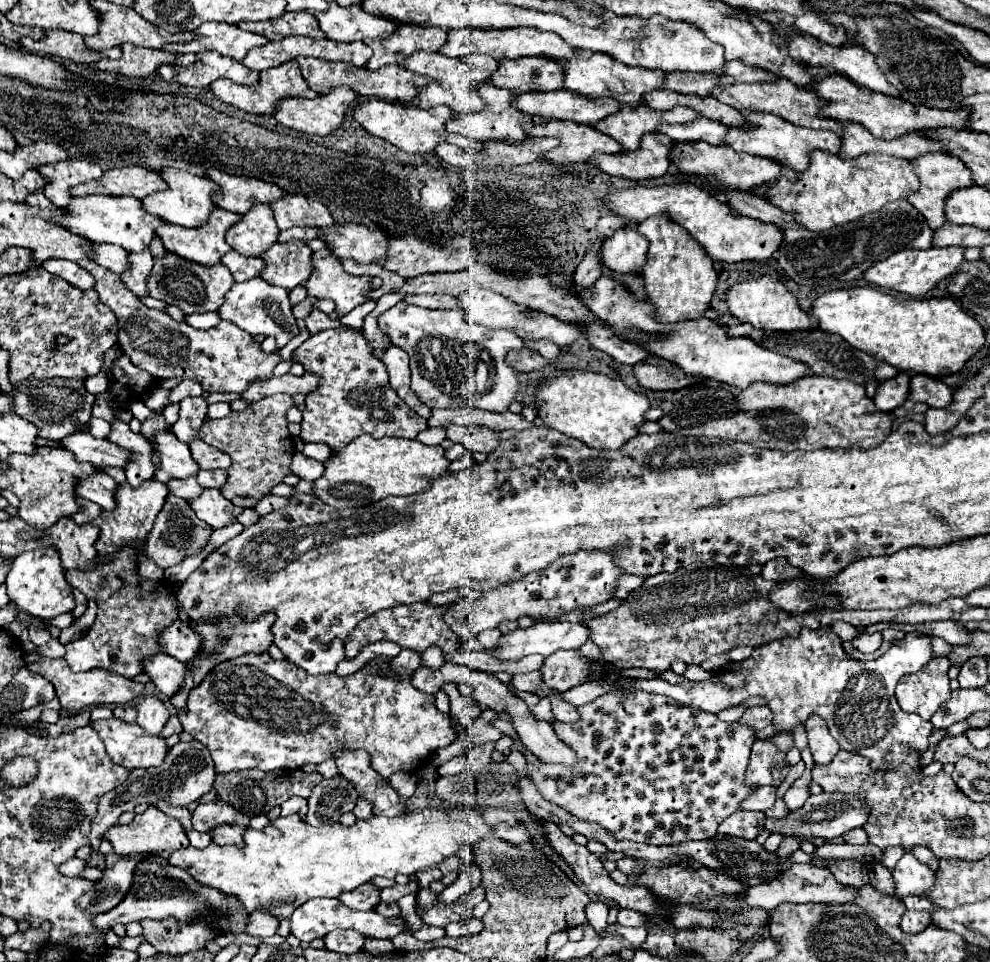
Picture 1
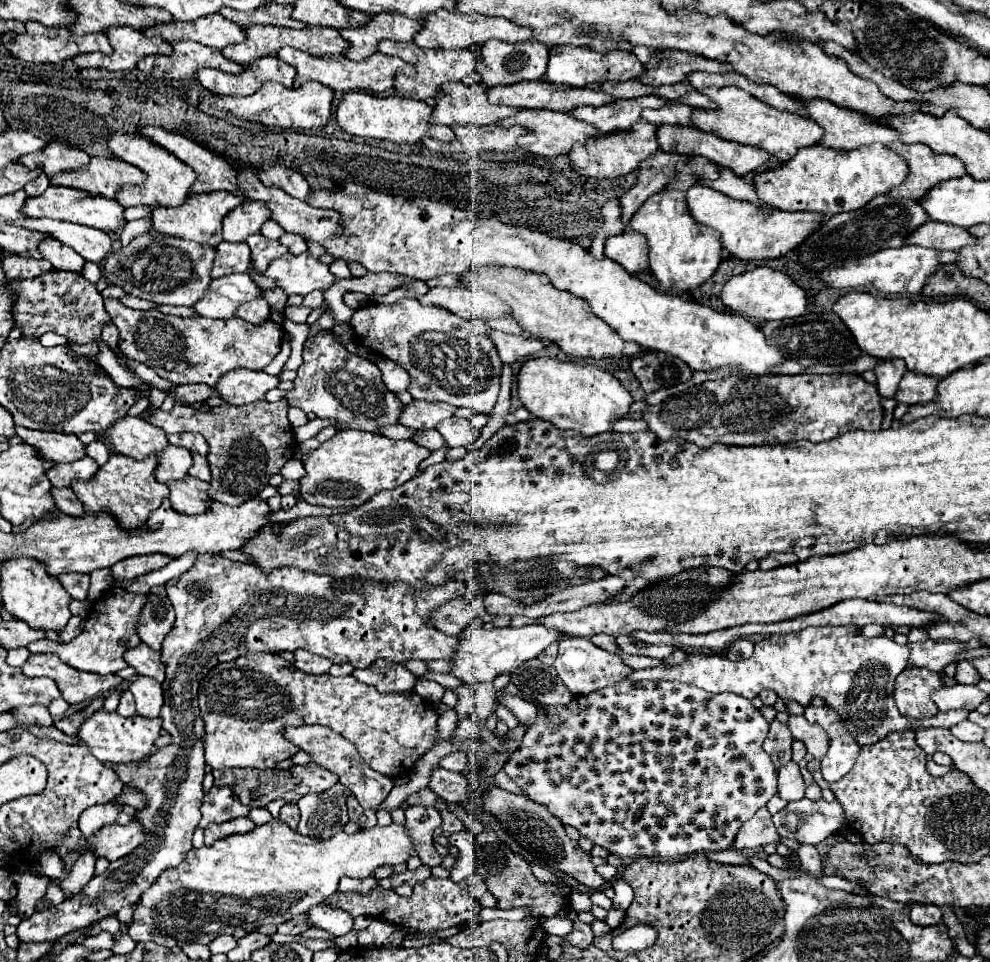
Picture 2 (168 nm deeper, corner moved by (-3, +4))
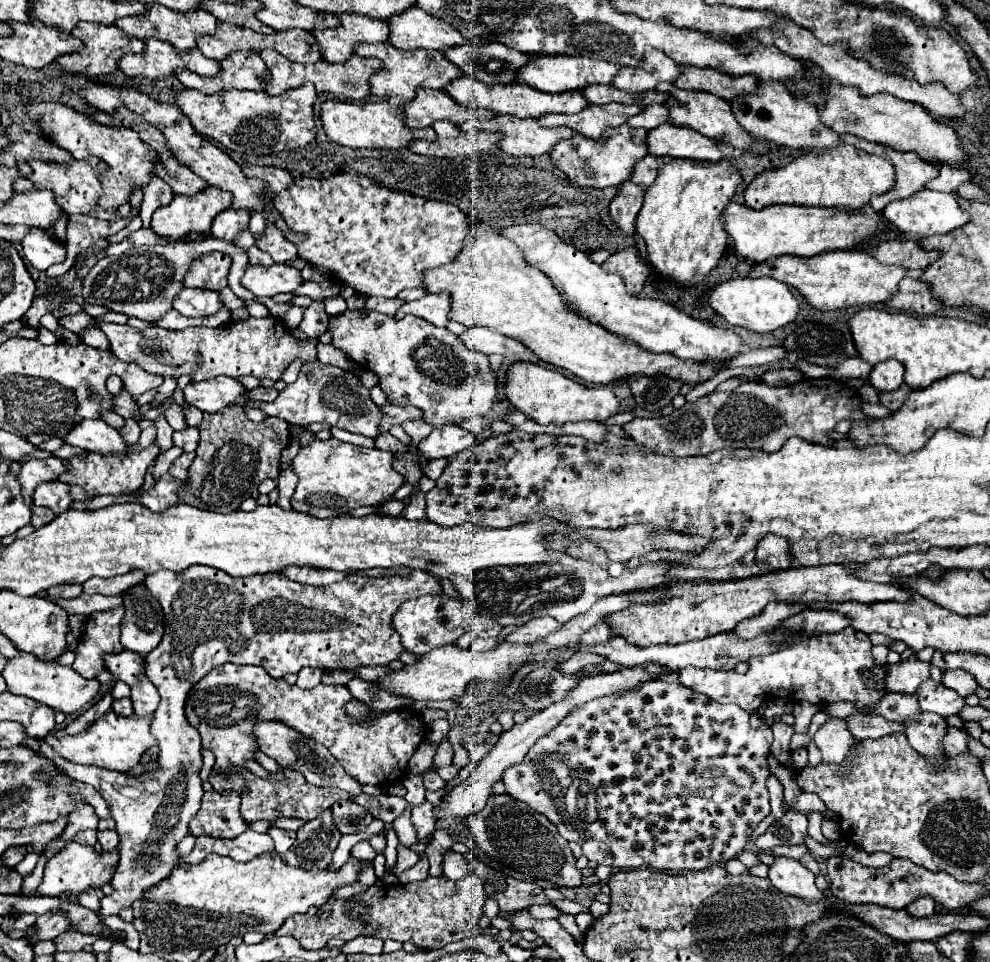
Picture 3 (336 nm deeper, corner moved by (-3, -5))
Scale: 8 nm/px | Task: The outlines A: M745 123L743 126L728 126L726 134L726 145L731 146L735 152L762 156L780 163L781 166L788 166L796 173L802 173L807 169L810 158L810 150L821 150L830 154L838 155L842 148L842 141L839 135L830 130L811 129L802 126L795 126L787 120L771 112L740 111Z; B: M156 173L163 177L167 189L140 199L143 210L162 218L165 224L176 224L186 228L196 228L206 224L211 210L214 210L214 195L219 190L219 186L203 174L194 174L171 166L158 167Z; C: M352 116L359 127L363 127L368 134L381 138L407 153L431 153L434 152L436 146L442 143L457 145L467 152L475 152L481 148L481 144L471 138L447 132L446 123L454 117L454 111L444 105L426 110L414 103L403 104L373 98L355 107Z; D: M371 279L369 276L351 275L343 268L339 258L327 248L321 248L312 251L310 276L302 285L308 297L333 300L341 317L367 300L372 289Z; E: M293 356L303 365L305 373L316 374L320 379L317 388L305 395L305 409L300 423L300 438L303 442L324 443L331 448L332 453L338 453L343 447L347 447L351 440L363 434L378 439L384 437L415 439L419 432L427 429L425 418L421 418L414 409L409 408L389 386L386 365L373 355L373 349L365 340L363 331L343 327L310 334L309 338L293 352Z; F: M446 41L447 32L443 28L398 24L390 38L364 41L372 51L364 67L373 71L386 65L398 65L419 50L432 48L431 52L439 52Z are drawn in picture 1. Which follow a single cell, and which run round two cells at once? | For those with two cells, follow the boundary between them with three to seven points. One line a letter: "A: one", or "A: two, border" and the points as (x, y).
A: one
B: one
C: one
D: one
E: one
F: one

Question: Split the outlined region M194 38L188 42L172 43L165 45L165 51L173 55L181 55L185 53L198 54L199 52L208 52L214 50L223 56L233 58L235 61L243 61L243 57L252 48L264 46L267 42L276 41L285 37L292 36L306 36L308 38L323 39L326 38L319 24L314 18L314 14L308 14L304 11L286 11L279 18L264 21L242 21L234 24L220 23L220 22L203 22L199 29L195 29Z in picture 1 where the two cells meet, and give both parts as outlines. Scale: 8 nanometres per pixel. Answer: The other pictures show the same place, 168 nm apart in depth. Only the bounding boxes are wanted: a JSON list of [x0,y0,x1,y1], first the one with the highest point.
[[236,11,326,41],[165,21,270,61]]

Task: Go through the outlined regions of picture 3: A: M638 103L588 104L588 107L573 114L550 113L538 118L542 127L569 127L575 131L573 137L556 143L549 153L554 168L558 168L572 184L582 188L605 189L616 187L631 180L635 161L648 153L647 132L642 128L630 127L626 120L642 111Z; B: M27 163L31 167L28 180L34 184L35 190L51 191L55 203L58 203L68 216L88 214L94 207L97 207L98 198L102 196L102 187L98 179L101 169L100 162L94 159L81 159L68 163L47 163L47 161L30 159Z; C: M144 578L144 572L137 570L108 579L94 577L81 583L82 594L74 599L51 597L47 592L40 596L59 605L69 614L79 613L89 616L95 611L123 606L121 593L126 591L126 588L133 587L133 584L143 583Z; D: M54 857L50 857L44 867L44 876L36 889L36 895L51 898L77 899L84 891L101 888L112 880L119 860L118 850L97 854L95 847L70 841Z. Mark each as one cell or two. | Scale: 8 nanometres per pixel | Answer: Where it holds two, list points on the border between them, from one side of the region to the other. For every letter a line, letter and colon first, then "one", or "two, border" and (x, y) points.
A: two, border (625, 124), (609, 126), (598, 138), (575, 134)
B: one
C: two, border (82, 594), (101, 594), (120, 595)
D: one

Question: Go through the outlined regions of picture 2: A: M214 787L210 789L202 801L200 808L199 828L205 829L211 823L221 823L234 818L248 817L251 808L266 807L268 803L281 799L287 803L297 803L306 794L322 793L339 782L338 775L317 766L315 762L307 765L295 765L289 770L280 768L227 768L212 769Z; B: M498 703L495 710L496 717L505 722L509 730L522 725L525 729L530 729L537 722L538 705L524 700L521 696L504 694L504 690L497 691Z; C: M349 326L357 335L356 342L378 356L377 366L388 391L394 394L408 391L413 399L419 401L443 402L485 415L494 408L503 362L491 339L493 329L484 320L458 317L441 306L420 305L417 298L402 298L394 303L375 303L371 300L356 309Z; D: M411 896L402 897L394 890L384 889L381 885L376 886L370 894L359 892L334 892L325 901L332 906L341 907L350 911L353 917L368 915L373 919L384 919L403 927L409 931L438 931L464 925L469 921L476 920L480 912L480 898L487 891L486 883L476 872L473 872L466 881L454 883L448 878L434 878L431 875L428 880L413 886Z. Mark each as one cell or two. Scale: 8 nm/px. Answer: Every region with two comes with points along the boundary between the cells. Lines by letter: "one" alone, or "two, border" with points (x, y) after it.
A: two, border (214, 787), (228, 787), (242, 803), (251, 807)
B: two, border (497, 704), (501, 703), (517, 719), (519, 724)
C: two, border (378, 356), (386, 356), (393, 359), (409, 375), (408, 390)
D: one

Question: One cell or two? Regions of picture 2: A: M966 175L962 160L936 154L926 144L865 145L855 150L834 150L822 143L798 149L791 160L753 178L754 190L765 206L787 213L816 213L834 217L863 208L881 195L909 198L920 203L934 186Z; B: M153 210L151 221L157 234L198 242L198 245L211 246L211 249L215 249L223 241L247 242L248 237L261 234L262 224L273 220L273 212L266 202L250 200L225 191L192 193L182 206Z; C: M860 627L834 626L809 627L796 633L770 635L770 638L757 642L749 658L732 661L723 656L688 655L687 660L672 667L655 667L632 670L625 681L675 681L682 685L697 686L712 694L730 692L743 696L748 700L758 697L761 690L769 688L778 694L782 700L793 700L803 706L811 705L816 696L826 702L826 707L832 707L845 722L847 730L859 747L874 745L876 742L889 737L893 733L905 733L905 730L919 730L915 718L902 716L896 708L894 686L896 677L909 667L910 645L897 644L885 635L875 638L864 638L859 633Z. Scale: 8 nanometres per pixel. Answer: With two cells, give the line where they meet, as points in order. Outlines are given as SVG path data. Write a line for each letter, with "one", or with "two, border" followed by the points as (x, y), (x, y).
A: two, border (890, 149), (893, 149), (903, 157), (909, 170), (903, 182), (896, 185), (889, 194)
B: two, border (244, 198), (221, 222), (221, 234), (224, 240)
C: one

